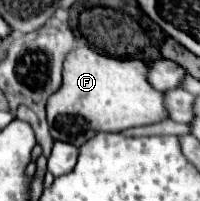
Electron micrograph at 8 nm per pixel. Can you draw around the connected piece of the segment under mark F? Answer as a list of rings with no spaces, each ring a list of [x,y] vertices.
[[[90,47],[72,49],[64,59],[62,87],[46,103],[50,135],[80,147],[100,131],[118,133],[166,119],[162,93],[148,83],[146,71],[148,67],[138,59],[114,59]]]

